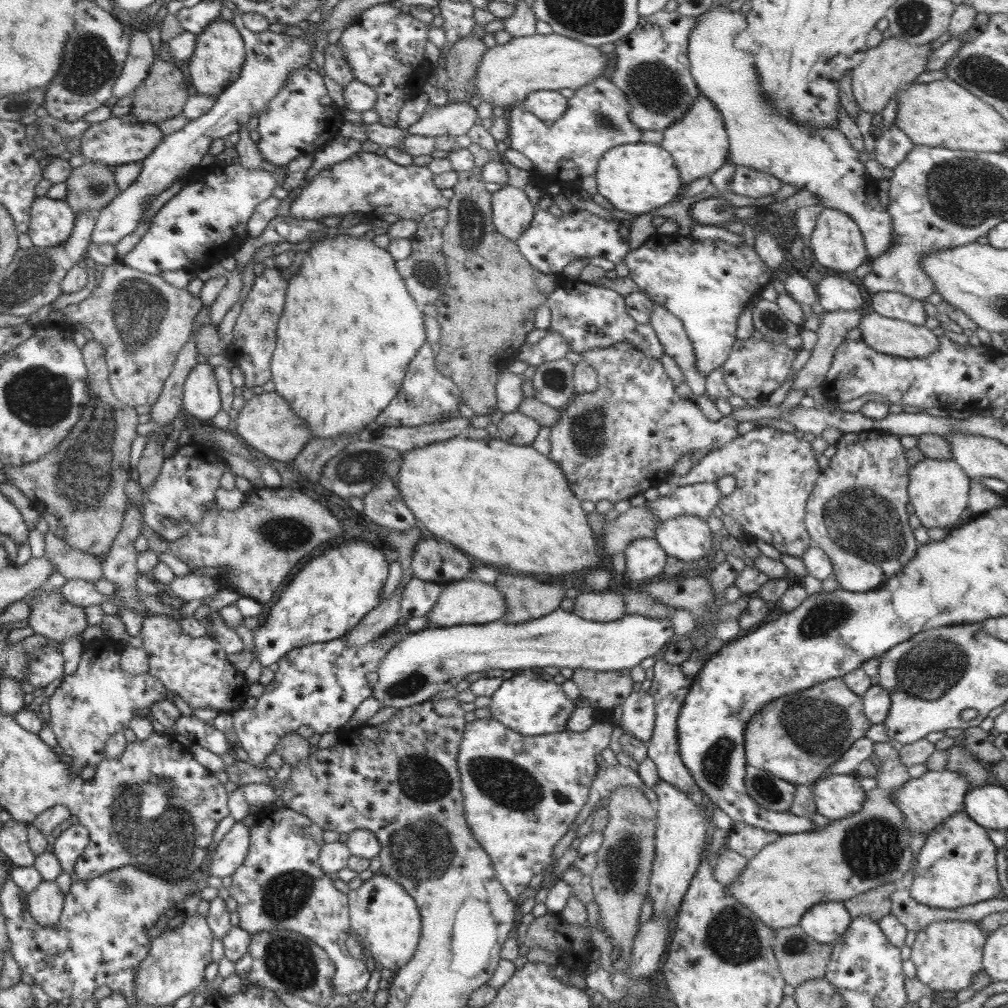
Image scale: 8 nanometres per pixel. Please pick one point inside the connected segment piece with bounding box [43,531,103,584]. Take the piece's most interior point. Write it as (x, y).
(72, 563)

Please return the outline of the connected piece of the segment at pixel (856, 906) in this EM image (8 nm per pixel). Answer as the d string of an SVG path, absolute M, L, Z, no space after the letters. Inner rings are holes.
M895 883L882 884L878 888L858 894L858 896L843 901L843 903L852 919L858 918L858 916L866 916L872 918L874 922L878 922L882 916L891 913L892 900L890 900L890 895L898 887L899 884Z

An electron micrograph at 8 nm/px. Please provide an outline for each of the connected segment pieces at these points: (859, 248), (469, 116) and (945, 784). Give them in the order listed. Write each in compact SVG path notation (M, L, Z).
M830 207L823 208L816 218L816 226L810 238L810 249L812 257L820 266L838 272L855 272L860 264L869 260L869 253L866 251L859 226L848 214Z
M468 102L466 103L448 103L445 106L436 106L430 103L426 112L422 114L422 118L407 128L408 135L418 134L422 136L444 136L444 134L452 137L457 137L462 134L467 134L468 130L475 125L478 114L476 108L472 107Z
M944 768L927 771L919 778L910 778L900 790L894 790L894 794L890 794L890 799L894 799L898 809L902 809L904 823L908 825L912 834L915 832L928 834L950 815L964 810L965 796L971 787L966 775Z

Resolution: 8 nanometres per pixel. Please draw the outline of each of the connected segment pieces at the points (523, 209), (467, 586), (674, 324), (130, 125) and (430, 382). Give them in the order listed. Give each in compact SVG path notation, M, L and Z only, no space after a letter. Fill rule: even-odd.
M511 185L492 193L492 208L494 227L514 242L530 225L536 209L524 189Z
M460 580L443 584L440 595L425 616L428 618L428 627L432 626L458 626L458 625L483 625L498 621L506 613L505 599L502 594L490 584L478 580Z
M655 304L650 317L650 326L662 344L664 352L678 364L684 375L686 384L696 396L705 393L704 373L696 367L692 341L679 318L665 308Z
M131 114L111 117L103 122L90 125L80 139L84 160L100 162L115 168L117 165L144 160L163 141L164 134L152 123L137 122Z
M426 341L416 356L408 365L402 386L390 404L376 417L376 422L382 426L418 426L420 424L438 423L442 414L448 414L450 419L460 417L462 395L455 382L438 372L431 344Z

